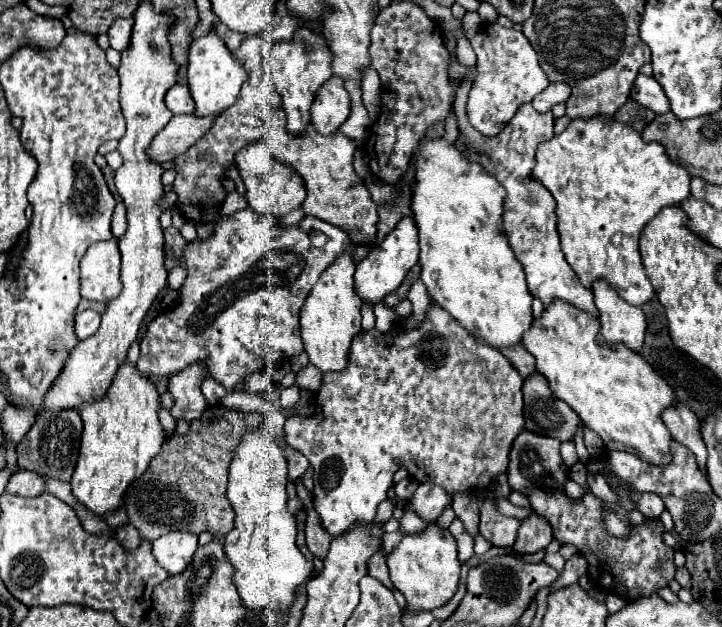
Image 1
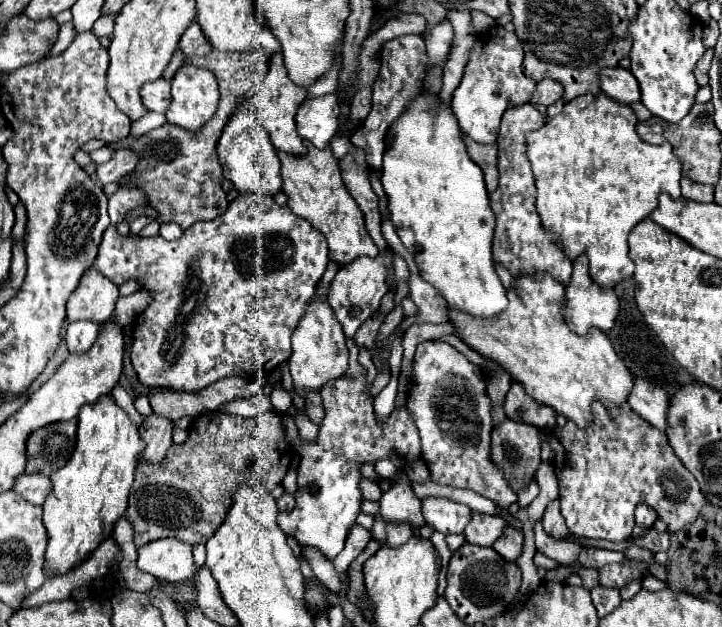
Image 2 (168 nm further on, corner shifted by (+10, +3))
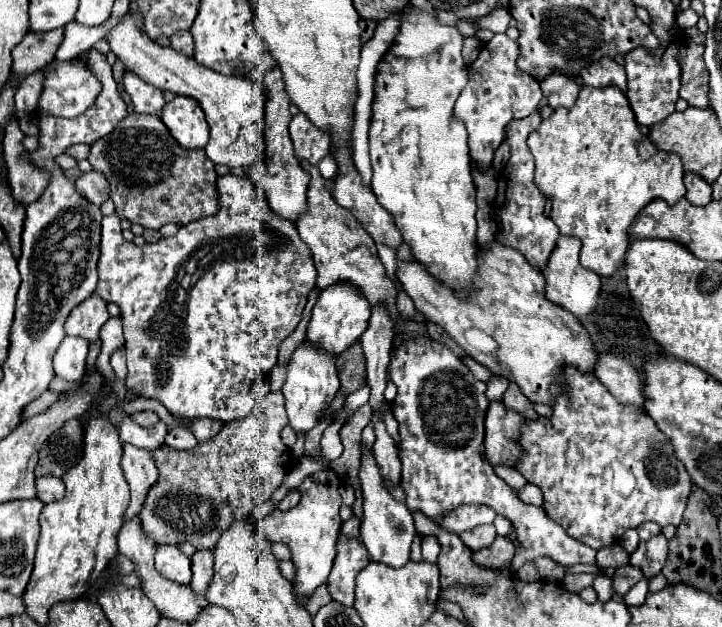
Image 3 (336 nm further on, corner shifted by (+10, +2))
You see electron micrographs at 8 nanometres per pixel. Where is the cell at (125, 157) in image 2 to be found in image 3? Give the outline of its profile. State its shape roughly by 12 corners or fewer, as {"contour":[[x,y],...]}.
{"contour":[[94,170],[74,182],[78,194],[100,206],[108,198],[108,180]]}

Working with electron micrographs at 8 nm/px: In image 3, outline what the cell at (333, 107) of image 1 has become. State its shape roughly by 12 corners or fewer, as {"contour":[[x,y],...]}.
{"contour":[[304,114],[290,122],[298,160],[316,166],[330,154],[330,136]]}

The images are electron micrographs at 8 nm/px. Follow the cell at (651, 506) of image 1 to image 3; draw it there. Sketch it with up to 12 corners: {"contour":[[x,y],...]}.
{"contour":[[644,522],[638,526],[642,542],[662,532],[658,524]]}

